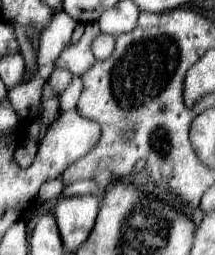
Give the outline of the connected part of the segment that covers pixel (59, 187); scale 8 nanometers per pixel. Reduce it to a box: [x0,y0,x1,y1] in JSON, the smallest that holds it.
[37,179,65,201]

